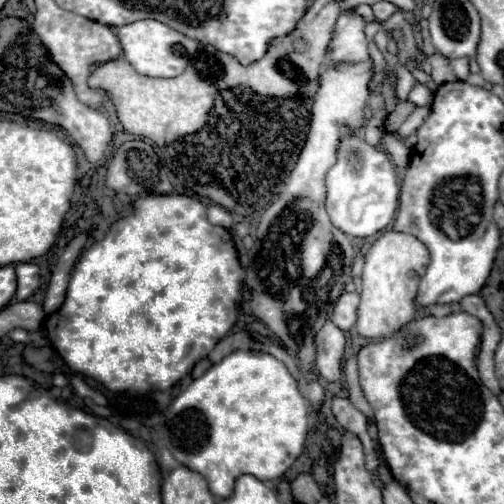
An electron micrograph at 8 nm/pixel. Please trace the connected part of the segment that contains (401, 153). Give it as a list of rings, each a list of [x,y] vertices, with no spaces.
[[[389,134],[389,136],[385,136],[385,148],[387,148],[387,152],[389,152],[391,158],[393,158],[393,162],[395,162],[399,168],[407,168],[411,152],[409,152],[409,148],[407,148],[401,140],[397,140],[397,138],[393,138],[393,136]]]

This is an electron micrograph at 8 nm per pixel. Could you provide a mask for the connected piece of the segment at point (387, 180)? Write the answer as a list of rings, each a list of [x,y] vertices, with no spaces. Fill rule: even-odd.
[[[343,134],[337,148],[337,162],[325,176],[327,214],[345,234],[367,238],[387,228],[399,206],[399,180],[389,154],[367,144],[357,134]]]

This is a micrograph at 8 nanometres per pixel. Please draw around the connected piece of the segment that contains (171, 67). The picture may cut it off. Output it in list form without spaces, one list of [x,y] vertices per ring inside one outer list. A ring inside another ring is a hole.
[[[139,20],[133,24],[119,26],[117,36],[119,36],[127,62],[143,76],[161,76],[161,78],[179,76],[185,70],[185,66],[189,64],[189,58],[199,48],[197,40],[191,40],[189,36],[175,32],[173,28],[169,28],[167,24],[157,22],[157,20]]]

